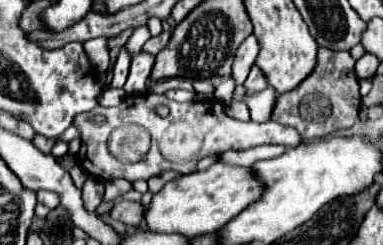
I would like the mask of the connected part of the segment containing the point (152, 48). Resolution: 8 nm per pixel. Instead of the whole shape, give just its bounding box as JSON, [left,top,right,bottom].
[143,31,171,55]

